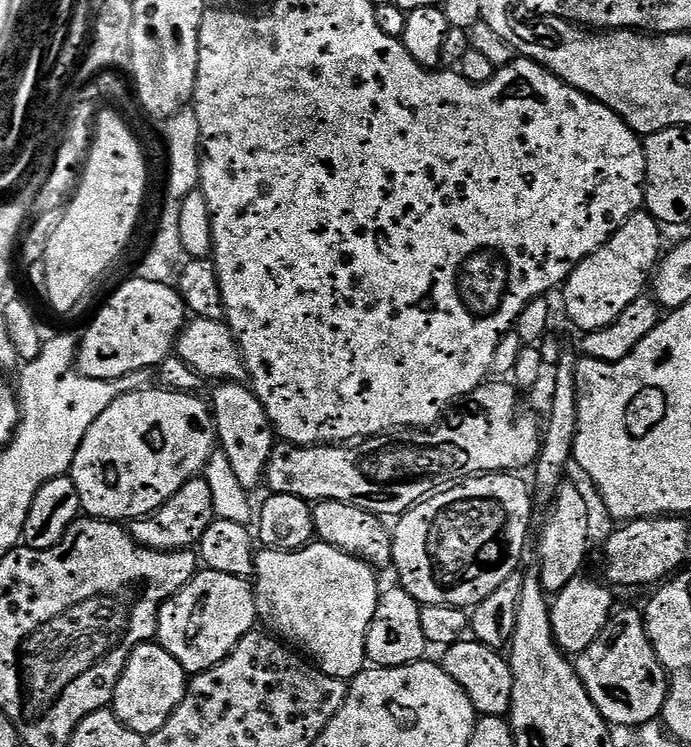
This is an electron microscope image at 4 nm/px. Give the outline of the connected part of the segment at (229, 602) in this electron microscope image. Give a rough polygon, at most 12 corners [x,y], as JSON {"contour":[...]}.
{"contour":[[207,570],[160,608],[158,642],[210,670],[257,627],[256,589]]}

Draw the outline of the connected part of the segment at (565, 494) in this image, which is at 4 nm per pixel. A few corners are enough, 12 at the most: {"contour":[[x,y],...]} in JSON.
{"contour":[[556,491],[540,532],[540,585],[561,592],[585,571],[589,510]]}

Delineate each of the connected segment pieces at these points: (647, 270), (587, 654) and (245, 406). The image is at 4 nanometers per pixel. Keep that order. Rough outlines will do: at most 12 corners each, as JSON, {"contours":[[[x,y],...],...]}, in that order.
{"contours":[[[635,212],[562,285],[587,334],[645,295],[660,221]],[[639,607],[613,611],[574,663],[609,725],[663,713],[668,671]],[[244,382],[210,396],[219,447],[238,482],[263,485],[278,443]]]}

